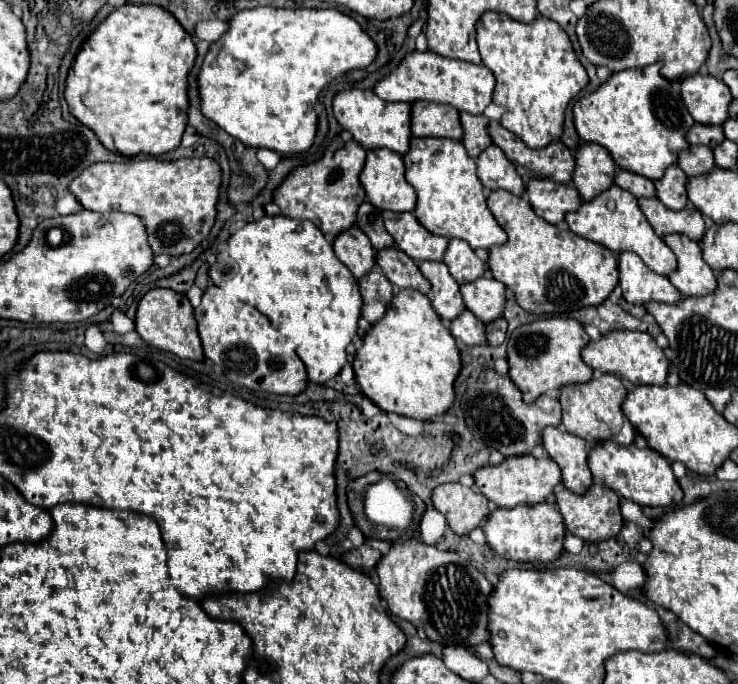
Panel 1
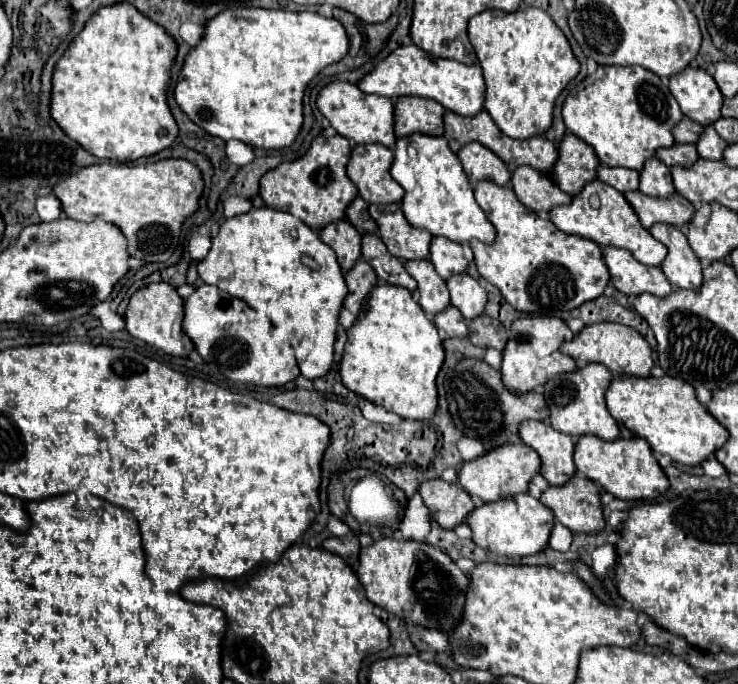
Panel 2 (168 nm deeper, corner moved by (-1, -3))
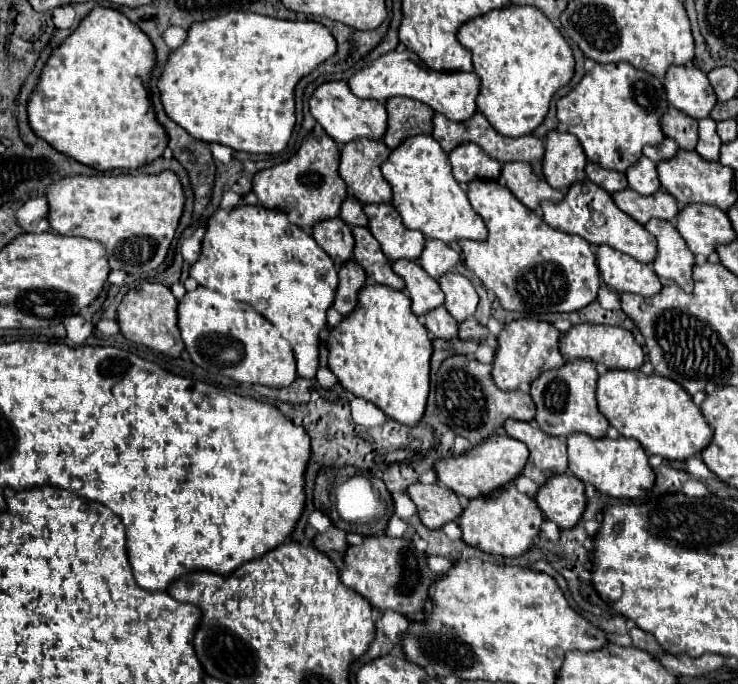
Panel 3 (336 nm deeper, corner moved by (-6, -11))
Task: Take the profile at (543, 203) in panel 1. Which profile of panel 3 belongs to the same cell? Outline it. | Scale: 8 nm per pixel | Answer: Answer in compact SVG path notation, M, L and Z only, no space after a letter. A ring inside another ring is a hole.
M511 161L501 165L501 181L511 189L511 193L529 209L537 209L541 201L559 201L563 191L555 191L545 183L545 179L533 169L531 163Z

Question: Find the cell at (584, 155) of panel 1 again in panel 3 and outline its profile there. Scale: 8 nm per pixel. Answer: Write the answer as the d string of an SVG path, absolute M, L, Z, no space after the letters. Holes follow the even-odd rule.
M549 131L545 137L543 175L553 189L567 191L575 181L587 179L583 167L587 157L579 147L579 141L571 133Z

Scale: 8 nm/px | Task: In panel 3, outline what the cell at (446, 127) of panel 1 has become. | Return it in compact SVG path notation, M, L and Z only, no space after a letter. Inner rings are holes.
M391 97L385 103L387 107L387 131L383 135L383 143L389 149L399 147L399 143L413 135L431 135L433 131L433 111L431 107L407 99L407 97Z

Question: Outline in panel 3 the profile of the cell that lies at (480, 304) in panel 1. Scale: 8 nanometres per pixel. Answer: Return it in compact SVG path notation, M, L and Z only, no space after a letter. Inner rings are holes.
M447 273L441 275L439 279L439 287L445 293L445 303L443 307L461 323L467 317L473 317L479 297L473 289L473 285L469 283L467 277L463 277L461 273Z

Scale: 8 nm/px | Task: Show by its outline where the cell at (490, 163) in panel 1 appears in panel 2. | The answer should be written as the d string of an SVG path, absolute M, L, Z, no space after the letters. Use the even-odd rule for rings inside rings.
M470 143L464 145L458 151L458 157L464 165L464 171L470 179L470 183L478 183L478 181L494 181L496 185L508 185L512 179L512 173L506 169L504 161L492 153L490 149L486 149L480 143Z

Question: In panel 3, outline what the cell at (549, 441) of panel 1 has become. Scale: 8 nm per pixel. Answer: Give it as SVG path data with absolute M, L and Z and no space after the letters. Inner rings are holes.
M507 419L503 429L509 437L525 443L529 449L529 459L523 467L523 475L543 485L551 475L567 471L567 445L561 437L551 437L543 433L537 425L525 421Z

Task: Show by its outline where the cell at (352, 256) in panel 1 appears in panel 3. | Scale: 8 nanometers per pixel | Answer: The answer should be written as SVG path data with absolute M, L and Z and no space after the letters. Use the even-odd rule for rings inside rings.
M335 217L323 223L315 223L311 235L337 267L353 257L353 235L343 219Z

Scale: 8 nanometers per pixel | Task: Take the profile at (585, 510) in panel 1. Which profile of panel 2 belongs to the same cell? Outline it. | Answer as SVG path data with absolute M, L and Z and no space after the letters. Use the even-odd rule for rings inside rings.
M574 475L564 487L548 487L540 501L550 507L556 521L572 533L596 535L606 527L600 489L584 475Z

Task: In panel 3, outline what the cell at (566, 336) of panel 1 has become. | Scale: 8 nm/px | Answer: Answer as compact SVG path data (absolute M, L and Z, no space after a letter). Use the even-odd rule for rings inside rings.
M515 319L511 323L505 323L501 333L497 335L499 347L495 349L495 359L493 359L493 383L499 389L513 391L513 389L527 389L533 379L537 379L543 371L557 369L565 361L559 353L559 337L561 333L545 321L535 321L535 319Z

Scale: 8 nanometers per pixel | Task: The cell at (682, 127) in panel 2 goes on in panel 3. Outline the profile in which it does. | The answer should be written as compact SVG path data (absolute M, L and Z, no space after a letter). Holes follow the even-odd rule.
M669 107L667 115L663 115L663 133L677 141L681 149L693 151L697 143L697 121L683 115L683 111Z

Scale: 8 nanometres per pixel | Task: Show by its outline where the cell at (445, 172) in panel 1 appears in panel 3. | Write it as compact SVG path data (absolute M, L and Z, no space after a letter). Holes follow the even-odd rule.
M415 135L405 139L381 165L381 173L393 189L391 203L409 229L417 229L425 237L445 243L459 239L487 239L485 223L473 211L465 191L455 181L447 153L439 147L439 143L435 143L431 135Z

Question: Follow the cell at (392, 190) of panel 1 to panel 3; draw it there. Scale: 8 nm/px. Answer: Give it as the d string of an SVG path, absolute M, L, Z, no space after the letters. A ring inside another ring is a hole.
M355 139L341 147L339 175L351 195L361 203L387 203L391 201L391 187L383 179L379 165L389 157L383 141Z

